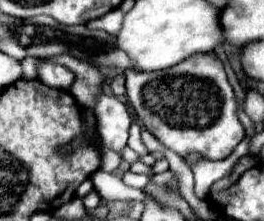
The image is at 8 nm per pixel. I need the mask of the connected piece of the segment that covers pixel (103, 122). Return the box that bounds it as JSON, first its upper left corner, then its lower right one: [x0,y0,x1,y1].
[94,94,132,154]

